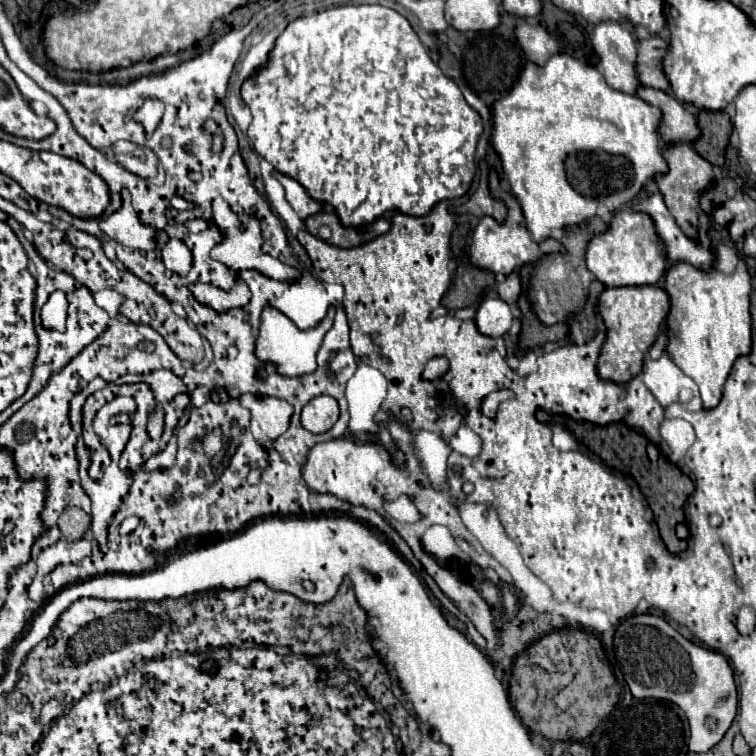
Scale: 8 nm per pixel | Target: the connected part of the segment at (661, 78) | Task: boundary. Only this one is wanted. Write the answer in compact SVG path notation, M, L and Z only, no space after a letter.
M650 37L644 41L638 41L638 61L636 61L636 73L644 87L652 89L668 89L668 79L662 71L662 57L666 53L668 43L660 37Z

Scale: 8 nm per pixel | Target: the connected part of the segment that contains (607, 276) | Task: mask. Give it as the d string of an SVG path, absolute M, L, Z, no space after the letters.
M632 209L616 211L608 229L590 239L586 249L586 267L606 287L656 283L664 275L666 263L664 247L660 247L660 239L656 239L656 231L652 231L652 219Z

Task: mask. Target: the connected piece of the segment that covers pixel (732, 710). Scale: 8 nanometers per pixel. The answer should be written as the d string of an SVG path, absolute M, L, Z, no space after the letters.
M632 615L624 619L614 635L614 655L616 663L624 675L624 681L628 683L632 695L636 699L664 699L676 703L688 717L690 723L690 751L692 753L704 753L712 749L724 733L730 729L734 717L736 717L736 683L734 683L734 671L728 665L726 657L722 653L704 649L700 645L694 645L692 641L684 639L670 623L666 623L662 617L656 615Z

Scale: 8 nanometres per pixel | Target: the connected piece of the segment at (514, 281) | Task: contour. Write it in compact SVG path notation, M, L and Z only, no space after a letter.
M510 273L504 279L504 283L498 285L498 297L504 299L508 305L512 305L512 303L516 303L518 295L520 295L520 279L516 273Z

